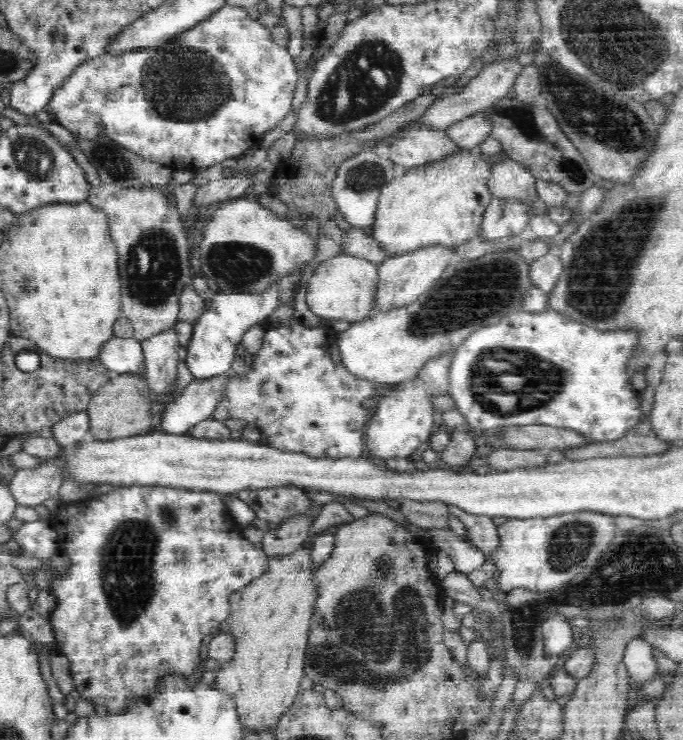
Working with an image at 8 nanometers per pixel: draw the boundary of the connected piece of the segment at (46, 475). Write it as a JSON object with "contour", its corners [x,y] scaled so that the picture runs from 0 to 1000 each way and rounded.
{"contour":[[[56,630],[26,634],[12,658],[25,681],[51,685],[66,676],[85,673],[91,649],[94,642],[83,630]]]}

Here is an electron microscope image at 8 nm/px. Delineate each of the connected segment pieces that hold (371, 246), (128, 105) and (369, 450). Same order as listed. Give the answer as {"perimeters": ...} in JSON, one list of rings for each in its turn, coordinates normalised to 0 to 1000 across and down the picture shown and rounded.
{"perimeters":[[[[515,305],[508,311],[504,322],[499,324],[499,338],[507,343],[527,347],[546,355],[562,354],[567,349],[574,349],[558,338],[558,332],[546,324],[546,320],[537,319],[531,308]]],[[[331,7],[313,16],[303,27],[249,51],[233,64],[196,66],[179,70],[174,74],[152,72],[113,88],[78,124],[67,149],[75,154],[76,164],[98,173],[108,184],[123,188],[139,188],[141,185],[155,188],[161,185],[182,201],[202,208],[206,214],[234,220],[250,230],[269,228],[284,232],[319,219],[324,220],[327,216],[359,216],[362,204],[376,199],[382,200],[381,193],[387,181],[392,176],[398,176],[419,154],[428,150],[428,134],[430,132],[430,119],[433,111],[436,111],[436,104],[438,99],[428,76],[422,72],[422,66],[401,58],[397,50],[397,39],[378,31],[378,27],[369,27],[359,11]]],[[[660,480],[633,485],[606,514],[586,518],[586,522],[556,538],[551,557],[534,580],[534,616],[559,619],[599,619],[619,597],[630,593],[638,566],[633,558],[631,536],[638,532],[657,535],[657,493]]]]}

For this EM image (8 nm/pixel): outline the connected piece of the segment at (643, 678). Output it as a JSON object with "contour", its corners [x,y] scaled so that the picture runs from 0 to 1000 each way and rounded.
{"contour":[[[939,861],[919,869],[912,893],[925,923],[939,923],[963,916],[965,905],[958,885],[955,885],[955,873]]]}

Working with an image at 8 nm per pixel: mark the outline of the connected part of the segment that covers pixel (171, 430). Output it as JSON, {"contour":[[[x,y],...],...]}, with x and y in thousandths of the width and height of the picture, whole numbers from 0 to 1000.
{"contour":[[[331,504],[322,509],[300,512],[293,516],[284,514],[272,522],[255,543],[245,546],[236,562],[240,582],[252,588],[272,588],[287,573],[309,566],[310,557],[316,554],[316,547],[329,541],[334,509],[335,504]]]}

